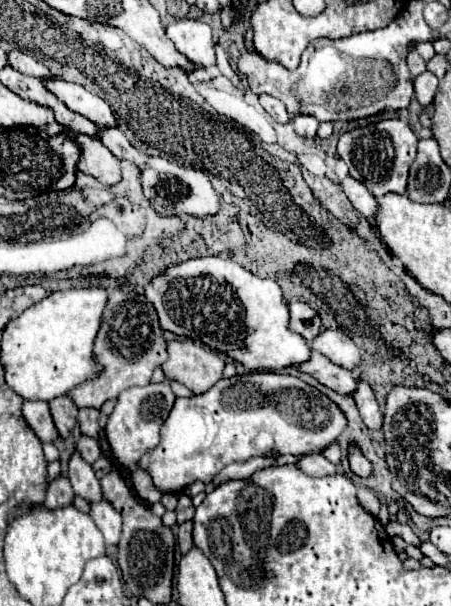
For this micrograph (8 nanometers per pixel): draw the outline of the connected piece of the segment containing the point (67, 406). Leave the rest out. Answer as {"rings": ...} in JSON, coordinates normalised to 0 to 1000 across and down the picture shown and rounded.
{"rings":[[[122,655],[118,662],[109,662],[113,672],[113,685],[118,685],[118,698],[126,705],[131,721],[153,721],[153,715],[162,711],[166,698],[171,698],[171,668],[149,655]]]}

